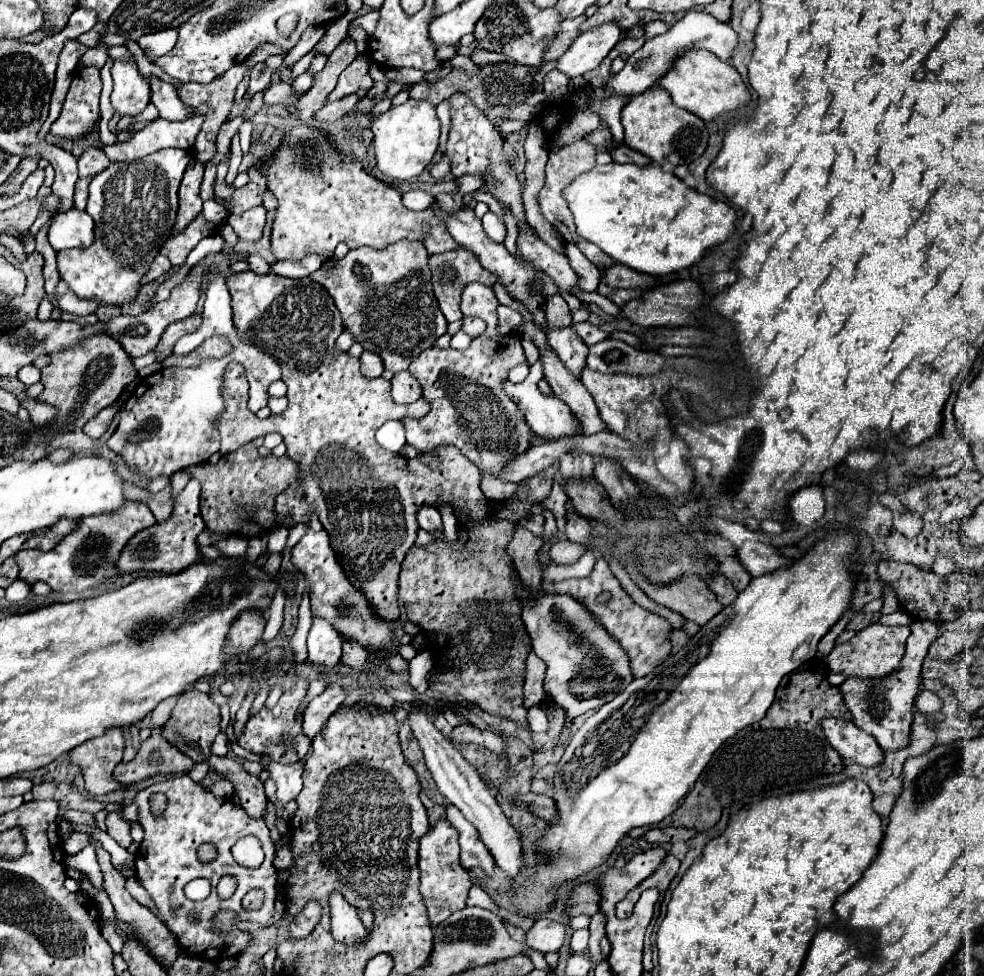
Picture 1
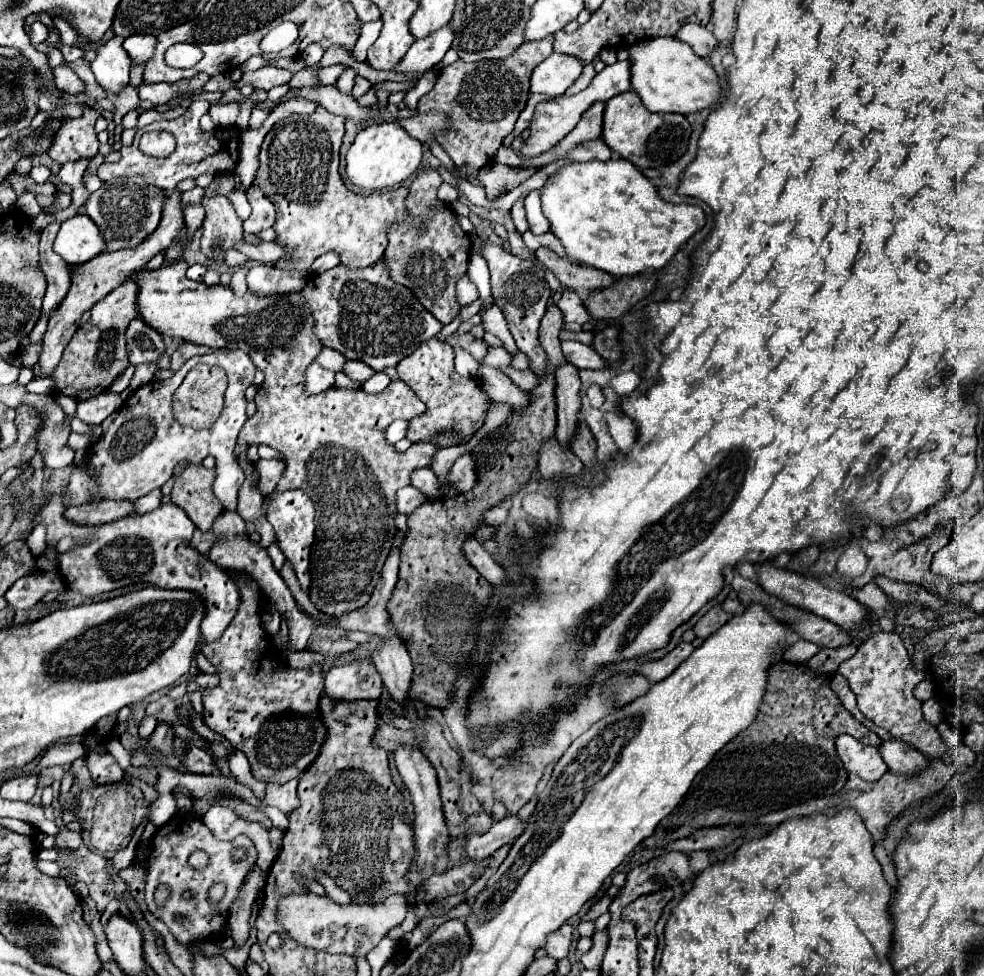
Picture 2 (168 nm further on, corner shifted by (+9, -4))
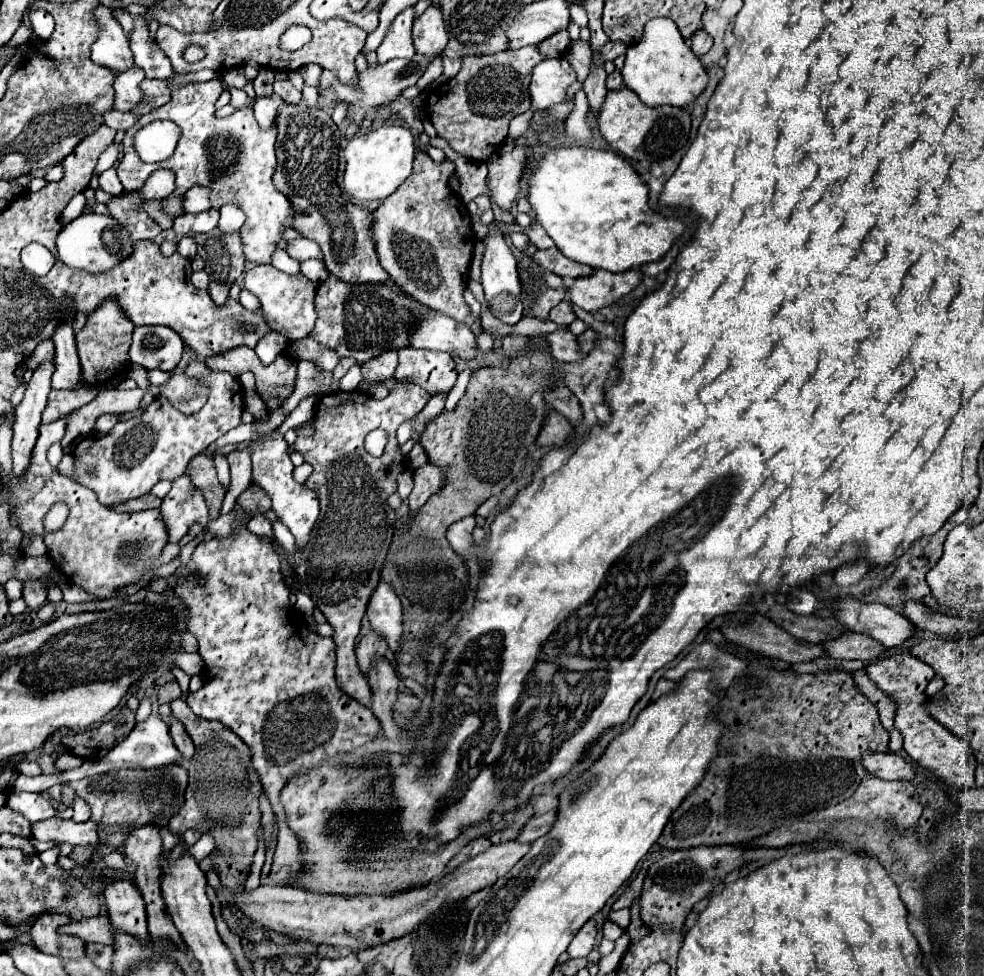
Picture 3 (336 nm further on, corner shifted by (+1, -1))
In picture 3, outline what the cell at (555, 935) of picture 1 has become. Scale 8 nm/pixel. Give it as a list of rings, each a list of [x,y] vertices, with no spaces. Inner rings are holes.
[[[588,921],[580,931],[578,935],[572,939],[570,947],[568,947],[568,953],[570,957],[586,957],[592,949],[594,949],[594,943],[596,943],[596,921]]]

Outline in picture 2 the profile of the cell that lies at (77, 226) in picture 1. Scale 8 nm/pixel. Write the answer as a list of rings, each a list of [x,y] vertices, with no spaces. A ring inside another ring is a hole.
[[[84,214],[62,222],[54,240],[54,252],[68,264],[84,264],[104,250],[104,240],[98,226]]]

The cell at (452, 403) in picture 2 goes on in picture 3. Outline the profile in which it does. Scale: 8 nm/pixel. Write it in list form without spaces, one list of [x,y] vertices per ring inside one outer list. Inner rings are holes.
[[[404,347],[398,351],[398,367],[394,379],[420,385],[430,395],[448,393],[456,383],[456,365],[448,353],[420,351]]]

